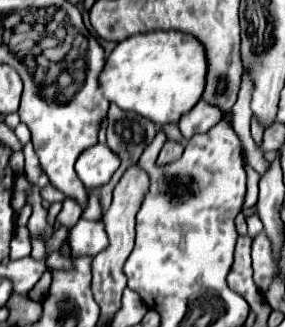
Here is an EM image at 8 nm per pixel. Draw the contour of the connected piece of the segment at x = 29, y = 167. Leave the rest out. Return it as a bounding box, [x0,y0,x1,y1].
[24,143,48,189]

